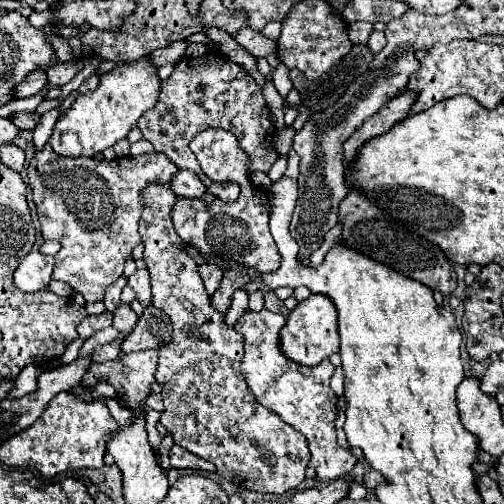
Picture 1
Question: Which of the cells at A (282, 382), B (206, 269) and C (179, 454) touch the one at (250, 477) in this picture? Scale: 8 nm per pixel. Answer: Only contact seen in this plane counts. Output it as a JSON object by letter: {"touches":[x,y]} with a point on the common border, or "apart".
{"A":{"touches":[266,406]},"B":{"touches":[203,282]},"C":{"touches":[196,455]}}

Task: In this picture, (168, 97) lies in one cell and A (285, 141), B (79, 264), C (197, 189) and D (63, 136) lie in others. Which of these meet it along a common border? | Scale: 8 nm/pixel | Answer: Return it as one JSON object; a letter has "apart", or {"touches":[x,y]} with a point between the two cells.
{"A":{"touches":[273,144]},"B":{"touches":[169,159]},"C":{"touches":[197,175]},"D":{"touches":[153,106]}}

